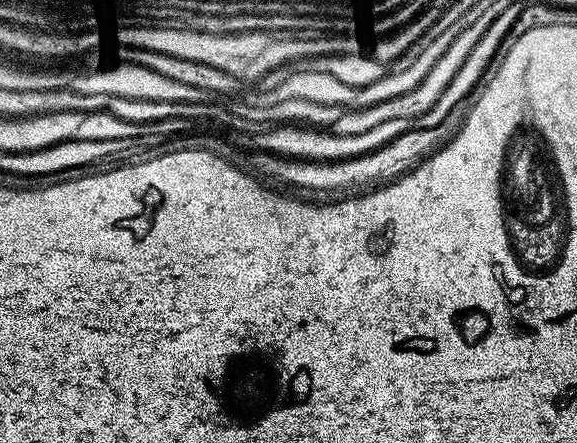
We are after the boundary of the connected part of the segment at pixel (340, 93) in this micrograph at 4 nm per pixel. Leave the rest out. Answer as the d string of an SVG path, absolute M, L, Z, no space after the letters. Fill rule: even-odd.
M459 26L450 27L444 30L435 41L433 39L428 42L428 45L424 50L424 53L422 53L421 57L418 59L418 62L413 64L407 71L387 74L378 82L359 88L359 90L355 87L348 86L348 84L342 83L342 81L332 77L332 75L328 75L328 73L296 73L295 75L292 75L290 79L279 84L275 90L271 90L261 96L261 104L278 104L280 101L286 99L306 99L308 101L318 101L319 104L334 104L335 106L332 108L332 119L333 121L338 121L339 117L342 117L342 113L345 110L344 107L353 106L355 104L353 102L357 99L358 95L360 95L360 101L358 101L359 106L368 107L371 104L380 103L383 100L388 100L390 97L400 96L402 93L414 89L414 86L418 85L423 77L426 77L426 74L434 67L434 63L442 57L442 54L450 49L460 31L461 28Z

